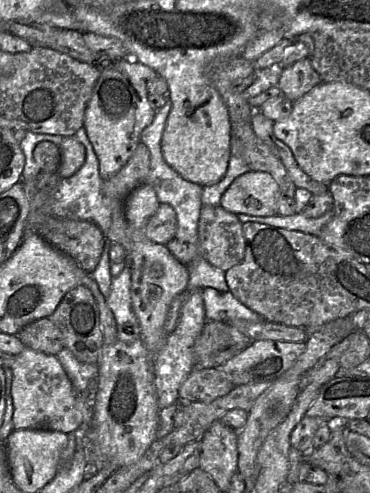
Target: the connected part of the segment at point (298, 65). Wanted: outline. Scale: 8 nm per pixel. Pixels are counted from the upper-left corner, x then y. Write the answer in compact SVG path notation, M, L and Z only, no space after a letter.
M305 57L282 67L277 86L281 90L281 94L294 103L321 82L311 59Z

